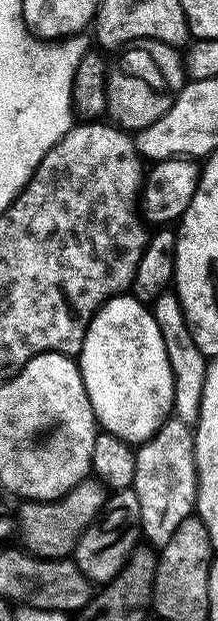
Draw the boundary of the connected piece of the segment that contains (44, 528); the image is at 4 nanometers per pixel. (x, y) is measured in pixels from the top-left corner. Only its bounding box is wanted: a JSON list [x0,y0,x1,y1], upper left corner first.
[17,479,109,559]

